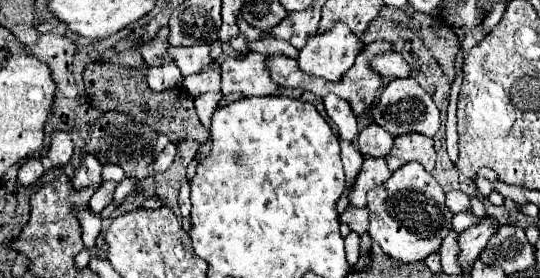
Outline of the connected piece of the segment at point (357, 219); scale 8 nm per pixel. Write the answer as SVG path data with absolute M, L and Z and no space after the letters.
M350 206L350 208L344 210L344 214L340 216L340 220L342 220L344 224L348 224L350 230L356 232L356 234L364 234L364 232L366 232L368 214L366 214L364 208L354 208L354 206Z

